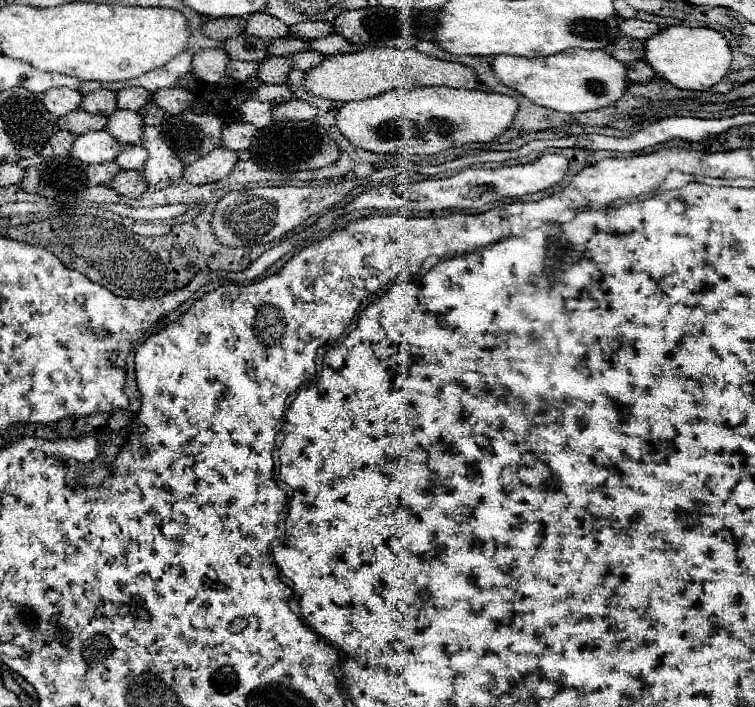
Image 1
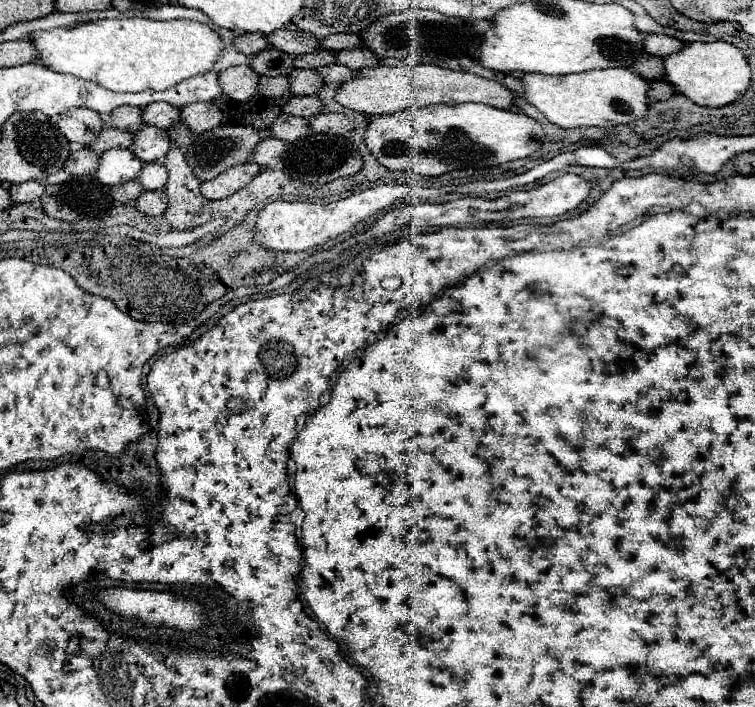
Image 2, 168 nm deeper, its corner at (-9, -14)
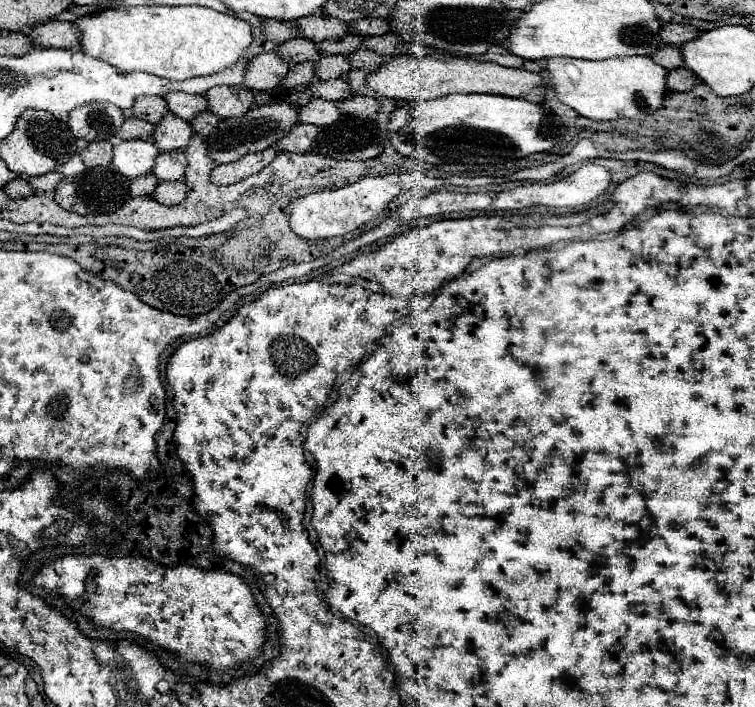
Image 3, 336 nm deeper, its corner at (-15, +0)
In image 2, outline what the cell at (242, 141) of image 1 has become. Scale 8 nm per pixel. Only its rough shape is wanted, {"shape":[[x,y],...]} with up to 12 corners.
{"shape":[[265,138],[253,152],[253,162],[279,168],[285,142]]}

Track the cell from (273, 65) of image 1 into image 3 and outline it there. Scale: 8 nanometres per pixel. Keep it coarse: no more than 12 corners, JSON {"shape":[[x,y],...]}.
{"shape":[[321,54],[315,62],[319,80],[347,76],[347,56]]}

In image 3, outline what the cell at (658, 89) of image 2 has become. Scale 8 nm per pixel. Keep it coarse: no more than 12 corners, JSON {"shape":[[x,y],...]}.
{"shape":[[675,68],[667,74],[671,92],[687,92],[697,80],[691,70]]}

